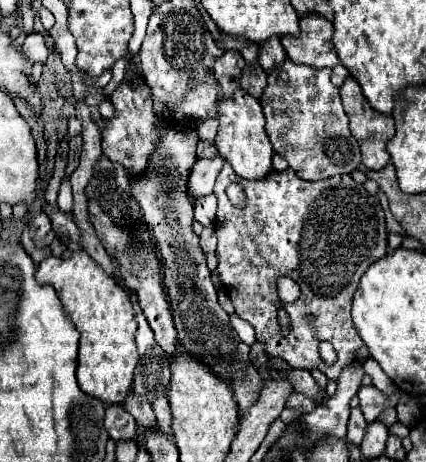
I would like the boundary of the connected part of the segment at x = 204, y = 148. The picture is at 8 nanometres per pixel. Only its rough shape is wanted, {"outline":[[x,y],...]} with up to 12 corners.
{"outline":[[199,141],[197,155],[199,157],[217,157],[213,141]]}

